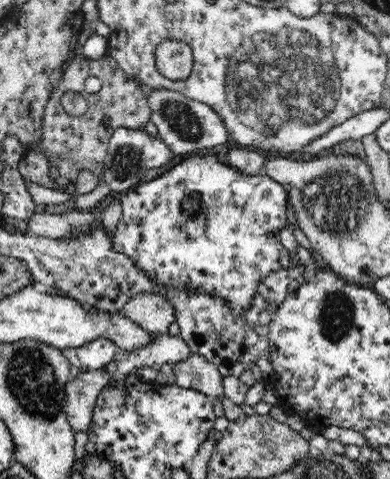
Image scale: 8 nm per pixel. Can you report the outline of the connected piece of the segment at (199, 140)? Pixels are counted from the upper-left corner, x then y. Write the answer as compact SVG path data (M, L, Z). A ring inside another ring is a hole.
M152 89L147 96L152 108L152 119L158 129L157 135L177 155L194 153L194 151L210 151L216 147L224 149L232 138L224 120L209 105L188 99L185 95L168 89Z

